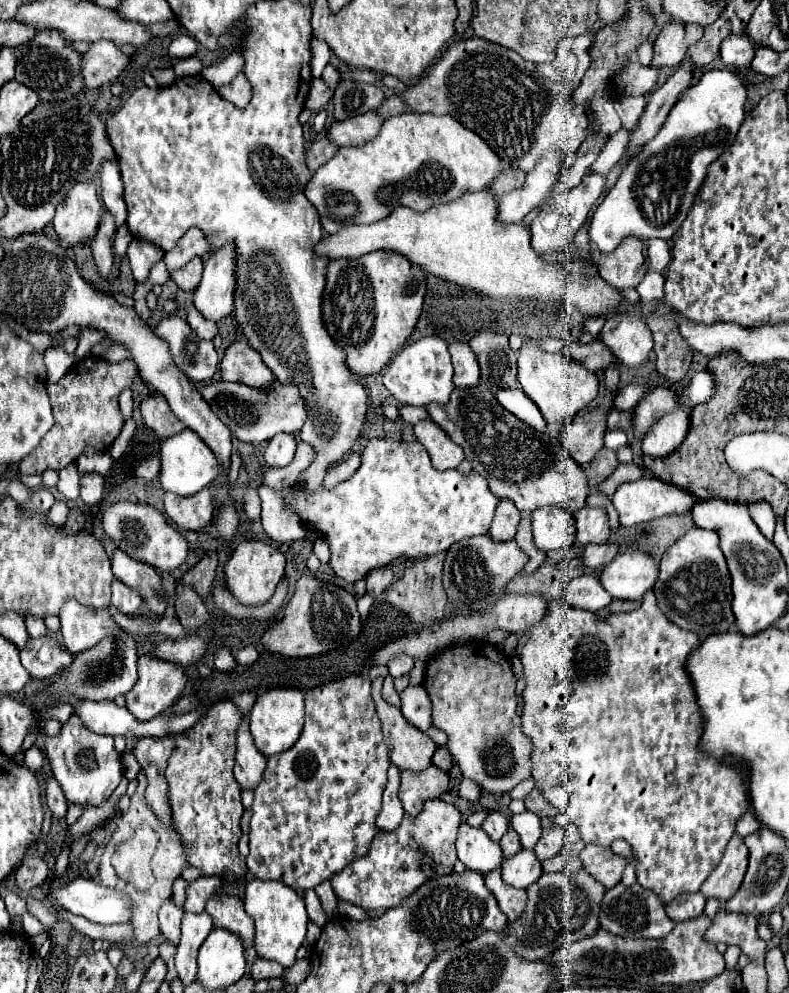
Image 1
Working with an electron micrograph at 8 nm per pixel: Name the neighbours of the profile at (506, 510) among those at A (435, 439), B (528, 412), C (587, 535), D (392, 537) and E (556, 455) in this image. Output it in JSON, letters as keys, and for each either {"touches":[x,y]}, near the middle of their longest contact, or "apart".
{"A":"apart","B":"apart","C":"apart","D":{"touches":[492,517]},"E":{"touches":[513,503]}}

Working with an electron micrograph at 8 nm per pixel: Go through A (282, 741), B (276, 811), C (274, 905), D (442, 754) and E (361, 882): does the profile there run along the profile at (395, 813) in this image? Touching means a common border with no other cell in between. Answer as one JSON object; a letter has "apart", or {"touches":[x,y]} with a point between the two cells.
{"A":"apart","B":{"touches":[381,797]},"C":"apart","D":"apart","E":{"touches":[392,830]}}

